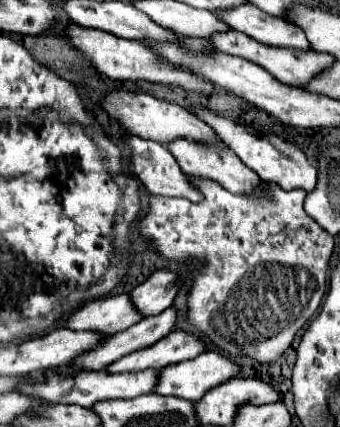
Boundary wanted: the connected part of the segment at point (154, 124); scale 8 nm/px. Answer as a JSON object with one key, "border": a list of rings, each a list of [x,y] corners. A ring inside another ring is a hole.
{"border":[[[116,91],[110,93],[104,101],[104,109],[122,121],[122,125],[126,129],[130,129],[134,135],[140,135],[144,139],[152,139],[158,141],[162,145],[168,145],[170,141],[176,139],[188,139],[188,141],[196,141],[202,145],[216,145],[216,147],[226,147],[220,137],[216,137],[214,129],[210,125],[206,125],[206,121],[198,119],[196,115],[192,115],[190,111],[186,111],[180,105],[168,103],[168,101],[160,101],[148,93],[126,93],[126,91]]]}

